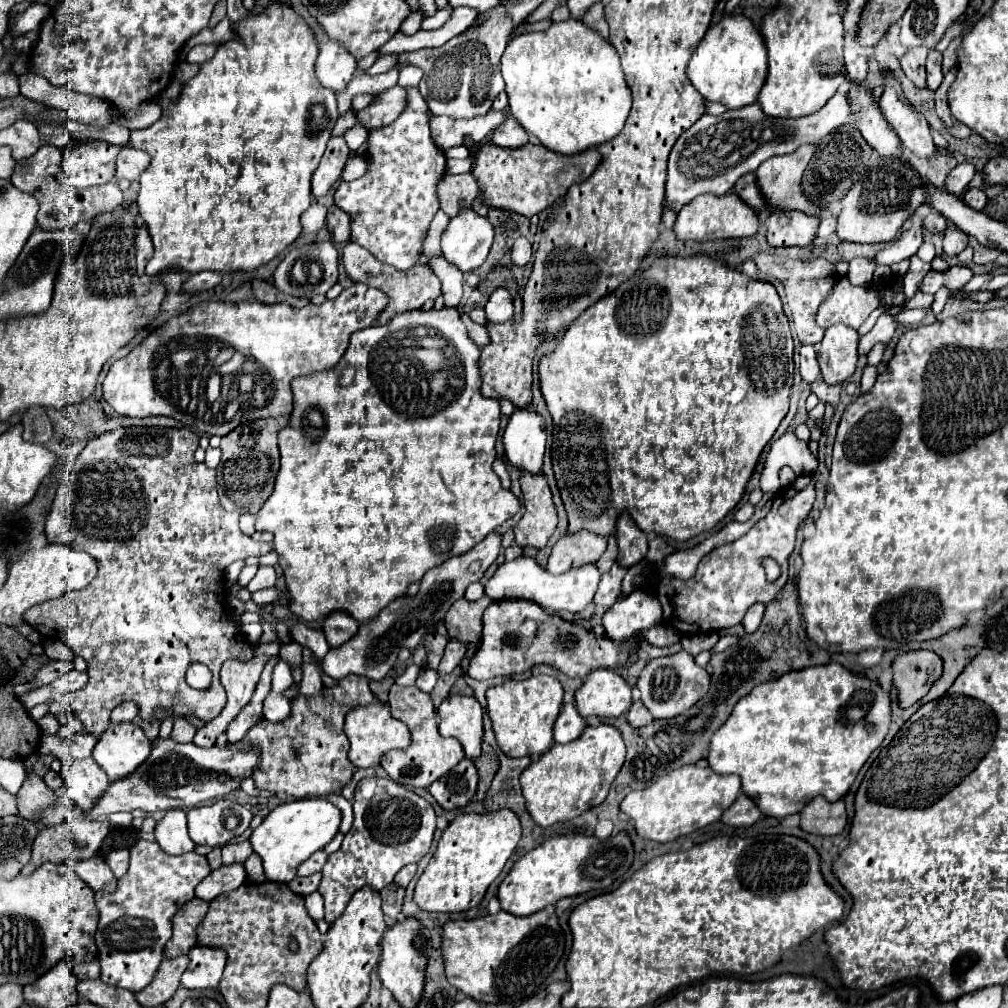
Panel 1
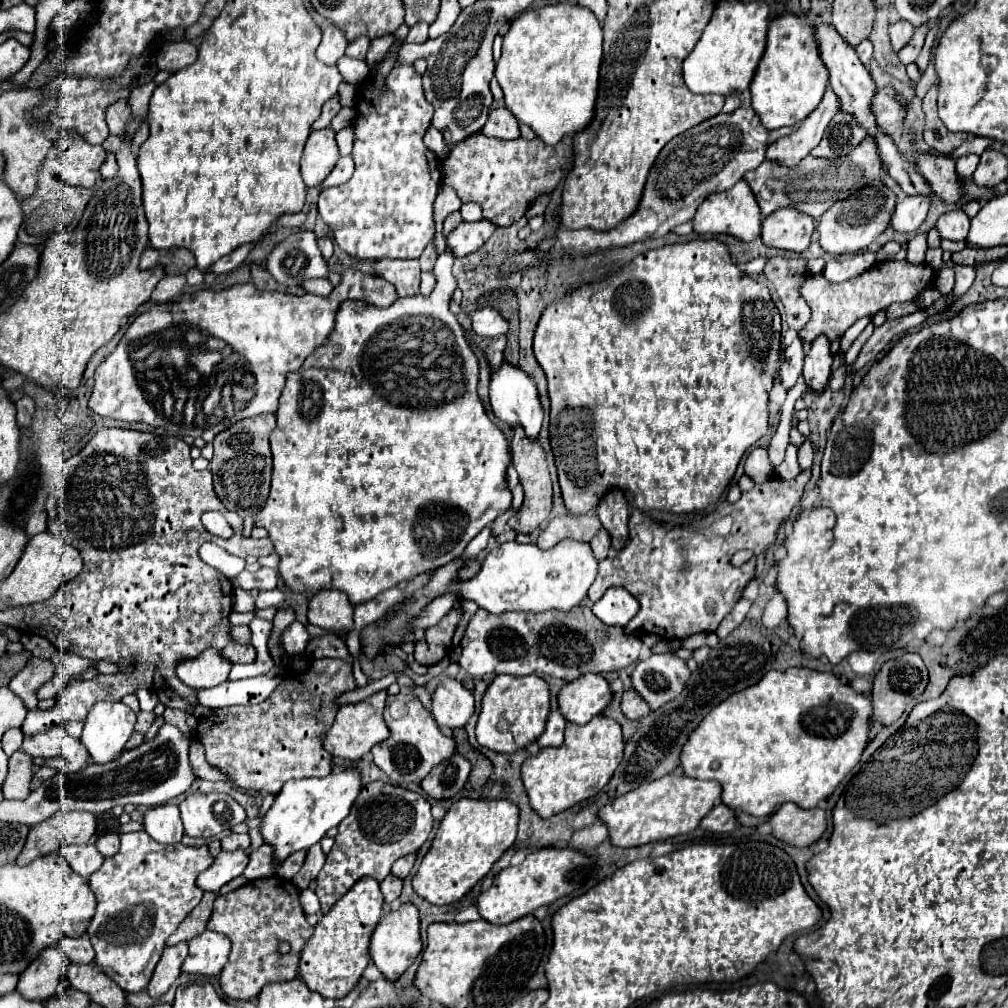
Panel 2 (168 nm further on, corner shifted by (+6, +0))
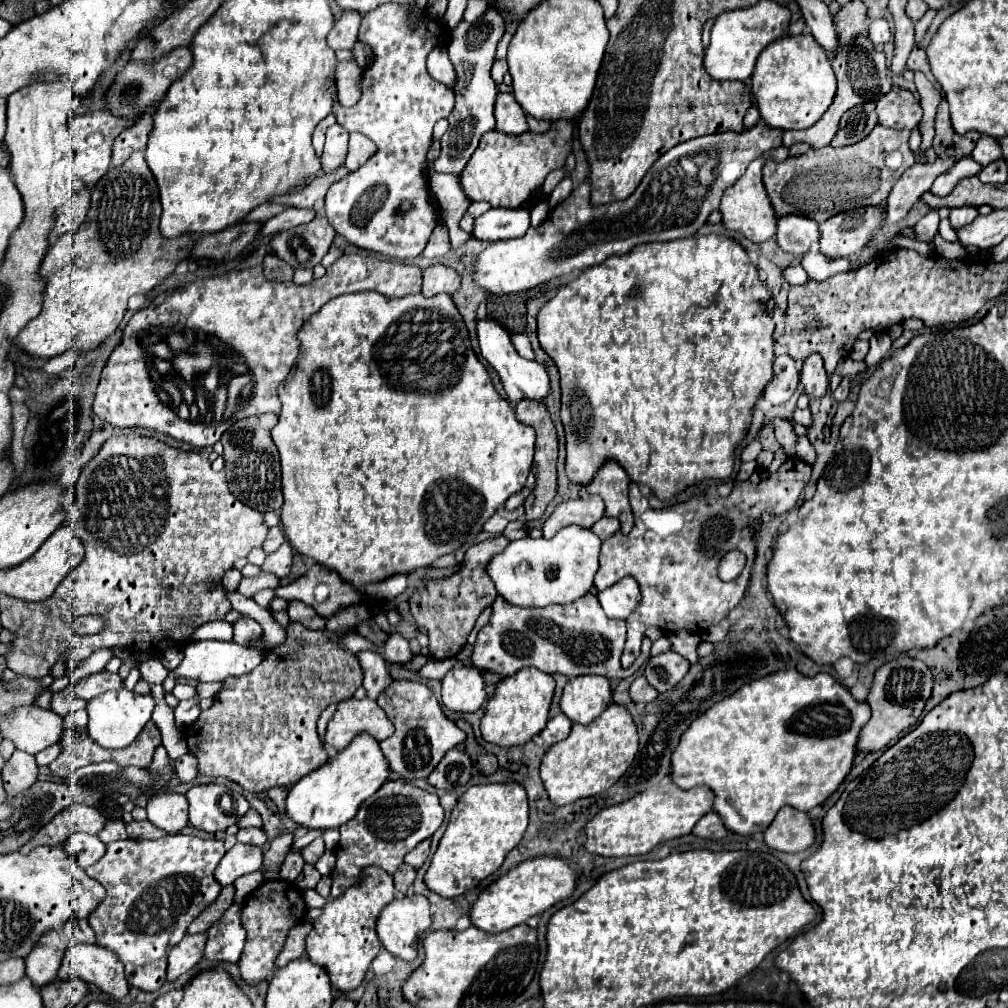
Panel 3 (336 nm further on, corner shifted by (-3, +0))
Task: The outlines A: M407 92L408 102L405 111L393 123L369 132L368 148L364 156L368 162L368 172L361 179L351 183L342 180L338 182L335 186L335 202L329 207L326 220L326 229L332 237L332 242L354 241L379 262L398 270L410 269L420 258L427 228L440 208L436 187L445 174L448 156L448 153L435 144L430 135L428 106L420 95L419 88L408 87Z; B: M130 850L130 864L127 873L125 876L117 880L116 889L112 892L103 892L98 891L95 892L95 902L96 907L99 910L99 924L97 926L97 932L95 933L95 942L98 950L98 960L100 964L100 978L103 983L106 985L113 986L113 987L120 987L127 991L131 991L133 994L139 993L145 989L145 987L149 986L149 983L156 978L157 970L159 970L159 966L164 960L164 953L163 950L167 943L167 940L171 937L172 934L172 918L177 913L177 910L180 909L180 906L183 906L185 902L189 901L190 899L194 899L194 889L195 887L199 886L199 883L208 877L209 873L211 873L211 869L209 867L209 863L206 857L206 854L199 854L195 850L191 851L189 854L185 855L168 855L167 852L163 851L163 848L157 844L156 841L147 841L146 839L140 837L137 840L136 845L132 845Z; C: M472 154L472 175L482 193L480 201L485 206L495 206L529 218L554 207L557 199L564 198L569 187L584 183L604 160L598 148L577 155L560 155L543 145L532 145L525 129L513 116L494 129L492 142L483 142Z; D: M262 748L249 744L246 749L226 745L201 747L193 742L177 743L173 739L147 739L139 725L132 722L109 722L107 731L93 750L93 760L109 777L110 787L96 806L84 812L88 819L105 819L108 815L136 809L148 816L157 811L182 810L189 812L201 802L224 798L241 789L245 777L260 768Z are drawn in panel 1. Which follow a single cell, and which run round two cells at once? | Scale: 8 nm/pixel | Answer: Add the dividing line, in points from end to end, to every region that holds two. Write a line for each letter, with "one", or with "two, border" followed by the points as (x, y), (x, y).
A: two, border (334, 204), (350, 216), (350, 239)
B: one
C: two, border (491, 142), (508, 148), (523, 146), (528, 142)
D: two, border (154, 740), (151, 753), (136, 770), (127, 778), (110, 782)

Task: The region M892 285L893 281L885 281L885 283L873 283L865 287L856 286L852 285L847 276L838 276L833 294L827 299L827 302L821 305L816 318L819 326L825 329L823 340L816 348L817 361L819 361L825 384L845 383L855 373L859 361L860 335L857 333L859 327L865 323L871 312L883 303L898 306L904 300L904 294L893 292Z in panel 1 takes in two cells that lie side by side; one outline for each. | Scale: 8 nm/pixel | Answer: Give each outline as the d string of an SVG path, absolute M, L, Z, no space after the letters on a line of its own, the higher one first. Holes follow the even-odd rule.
M838 276L833 294L821 305L816 321L823 329L835 324L845 324L858 330L871 312L883 303L898 306L904 300L904 294L892 291L893 281L856 286L847 276Z
M835 324L825 330L823 340L816 348L825 384L845 383L855 373L859 361L859 338L857 330L845 324Z

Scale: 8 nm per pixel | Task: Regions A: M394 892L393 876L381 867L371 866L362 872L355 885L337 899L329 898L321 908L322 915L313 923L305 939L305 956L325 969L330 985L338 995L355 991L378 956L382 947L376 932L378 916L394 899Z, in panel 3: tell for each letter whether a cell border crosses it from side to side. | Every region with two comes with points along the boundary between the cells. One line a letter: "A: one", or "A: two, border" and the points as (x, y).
A: one

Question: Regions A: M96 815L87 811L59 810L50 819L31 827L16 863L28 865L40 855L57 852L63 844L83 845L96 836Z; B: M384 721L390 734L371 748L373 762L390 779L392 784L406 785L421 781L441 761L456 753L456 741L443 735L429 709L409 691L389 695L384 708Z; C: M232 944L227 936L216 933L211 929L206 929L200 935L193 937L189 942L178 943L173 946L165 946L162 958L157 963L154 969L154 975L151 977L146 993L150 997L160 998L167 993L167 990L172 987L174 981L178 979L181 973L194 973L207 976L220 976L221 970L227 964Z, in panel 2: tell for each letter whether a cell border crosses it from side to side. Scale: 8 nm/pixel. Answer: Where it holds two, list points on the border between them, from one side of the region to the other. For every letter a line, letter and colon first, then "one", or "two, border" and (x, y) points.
A: one
B: one
C: two, border (188, 942), (187, 953), (181, 965), (182, 971)

